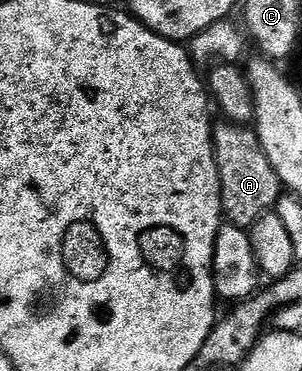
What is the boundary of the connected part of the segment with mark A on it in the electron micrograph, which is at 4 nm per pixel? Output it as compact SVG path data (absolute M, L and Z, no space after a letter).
M223 120L212 129L211 143L215 146L215 163L219 173L219 183L223 193L223 217L230 225L250 228L262 214L274 211L275 202L281 193L281 183L273 164L269 164L269 156L265 156L265 148L261 148L259 135L250 125Z

